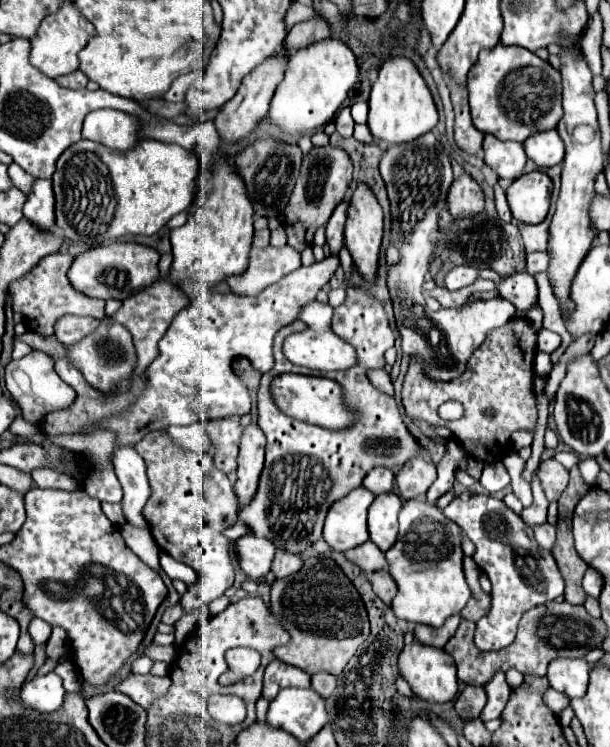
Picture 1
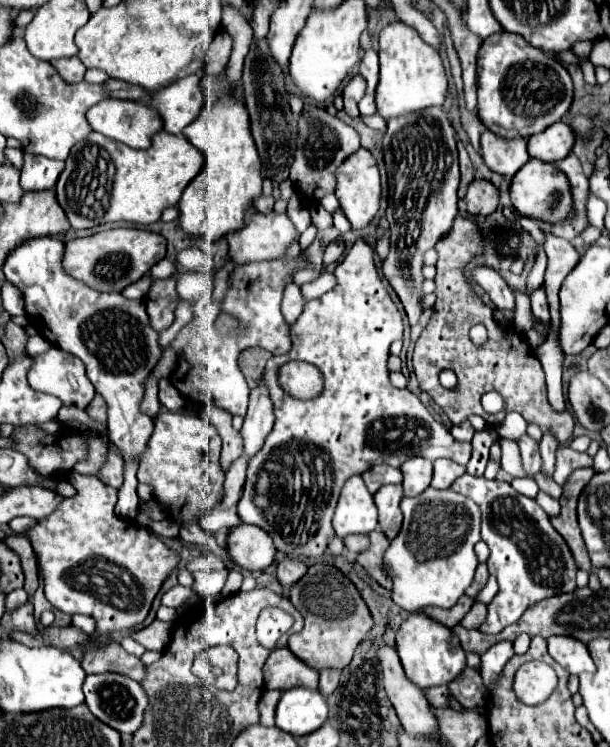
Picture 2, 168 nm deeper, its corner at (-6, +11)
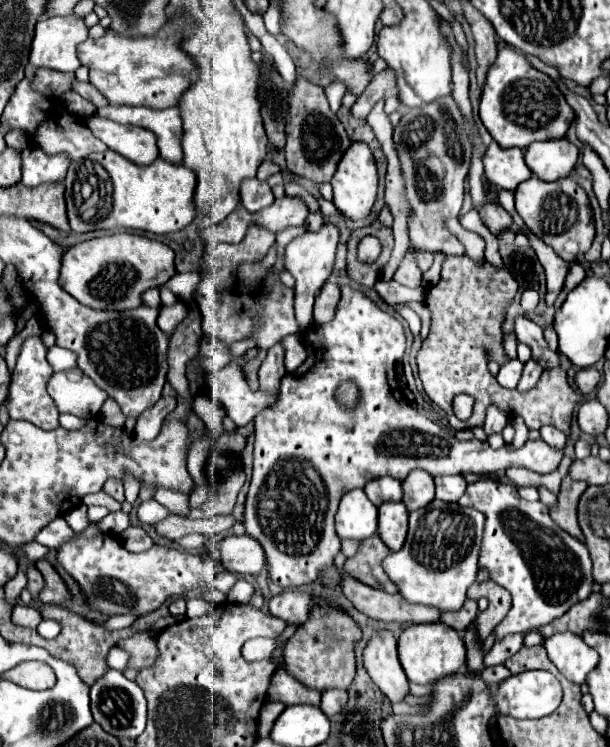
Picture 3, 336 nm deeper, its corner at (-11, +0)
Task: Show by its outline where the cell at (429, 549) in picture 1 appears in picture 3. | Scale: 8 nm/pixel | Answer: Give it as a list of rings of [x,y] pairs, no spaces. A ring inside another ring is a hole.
[[[442,500],[410,512],[410,528],[402,550],[384,560],[384,572],[398,586],[400,594],[412,604],[436,606],[442,612],[460,610],[466,590],[474,584],[480,552],[480,536],[484,530],[484,514],[474,508],[462,508]]]

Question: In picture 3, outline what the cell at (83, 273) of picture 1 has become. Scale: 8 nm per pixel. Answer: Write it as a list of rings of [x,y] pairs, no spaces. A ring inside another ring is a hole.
[[[112,234],[112,236],[102,236],[102,238],[92,238],[86,242],[80,242],[72,246],[68,252],[62,256],[62,272],[60,272],[60,286],[74,296],[80,304],[94,308],[94,310],[128,310],[128,308],[138,308],[142,306],[142,294],[148,288],[158,288],[166,284],[172,276],[176,274],[174,270],[174,252],[158,242],[150,240],[146,236],[138,234]]]

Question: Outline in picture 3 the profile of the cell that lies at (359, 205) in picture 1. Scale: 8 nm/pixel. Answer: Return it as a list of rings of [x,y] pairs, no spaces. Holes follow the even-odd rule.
[[[352,142],[348,146],[342,160],[338,162],[336,174],[332,176],[332,188],[334,188],[334,204],[344,216],[352,220],[362,220],[370,214],[376,200],[376,190],[378,190],[378,170],[368,144]]]

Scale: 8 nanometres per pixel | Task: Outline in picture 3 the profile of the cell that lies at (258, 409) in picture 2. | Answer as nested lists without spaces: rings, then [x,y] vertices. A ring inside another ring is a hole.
[[[282,342],[274,344],[268,350],[268,356],[262,362],[258,374],[260,374],[260,390],[276,394],[278,388],[280,388],[280,380],[286,374],[286,368],[284,368],[284,346],[282,346]]]

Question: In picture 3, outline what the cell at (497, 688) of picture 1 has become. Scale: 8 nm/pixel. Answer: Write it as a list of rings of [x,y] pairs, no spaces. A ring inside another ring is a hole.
[[[508,634],[500,640],[494,642],[492,650],[484,656],[484,664],[486,666],[496,666],[496,664],[504,664],[512,654],[516,654],[524,644],[524,634]]]

